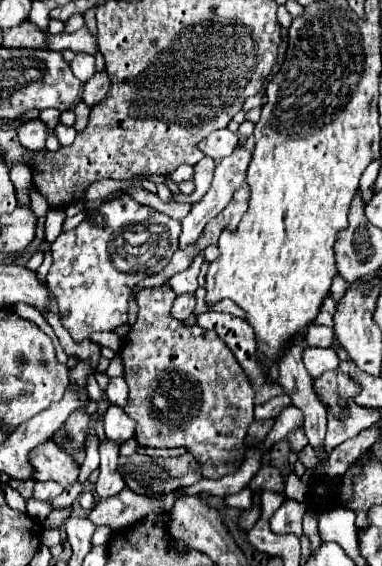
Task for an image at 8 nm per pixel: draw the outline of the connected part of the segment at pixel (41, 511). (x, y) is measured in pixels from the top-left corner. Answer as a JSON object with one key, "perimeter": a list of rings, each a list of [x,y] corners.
{"perimeter":[[[30,499],[26,501],[27,514],[37,522],[44,521],[47,515],[54,509],[45,501]]]}

